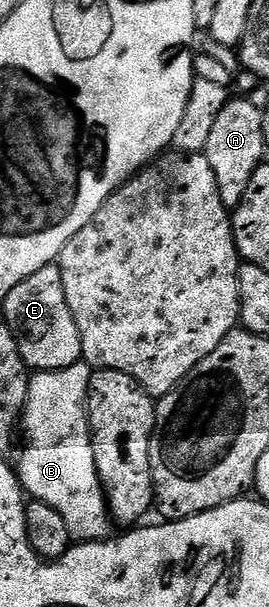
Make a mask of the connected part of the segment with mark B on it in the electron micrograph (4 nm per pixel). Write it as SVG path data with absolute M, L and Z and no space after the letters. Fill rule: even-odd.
M84 361L72 364L72 368L63 370L39 370L31 373L28 384L28 400L20 423L21 437L26 437L26 447L22 450L22 459L16 462L16 473L23 491L33 501L48 504L64 516L68 532L75 543L101 542L111 537L112 519L106 504L106 493L102 491L102 482L96 472L96 460L92 452L92 435L88 417L88 399L90 397L90 376L92 367Z

